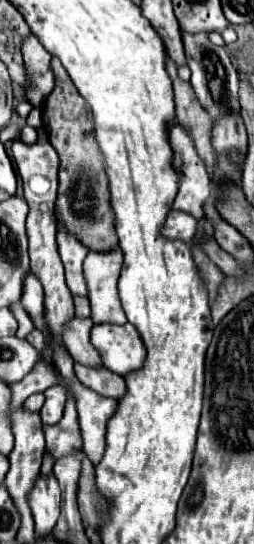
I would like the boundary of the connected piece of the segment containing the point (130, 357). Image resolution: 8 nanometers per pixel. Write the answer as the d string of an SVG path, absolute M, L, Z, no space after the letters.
M132 323L94 325L90 341L94 341L94 347L102 353L104 367L118 375L126 375L128 371L140 369L144 363L146 347Z

